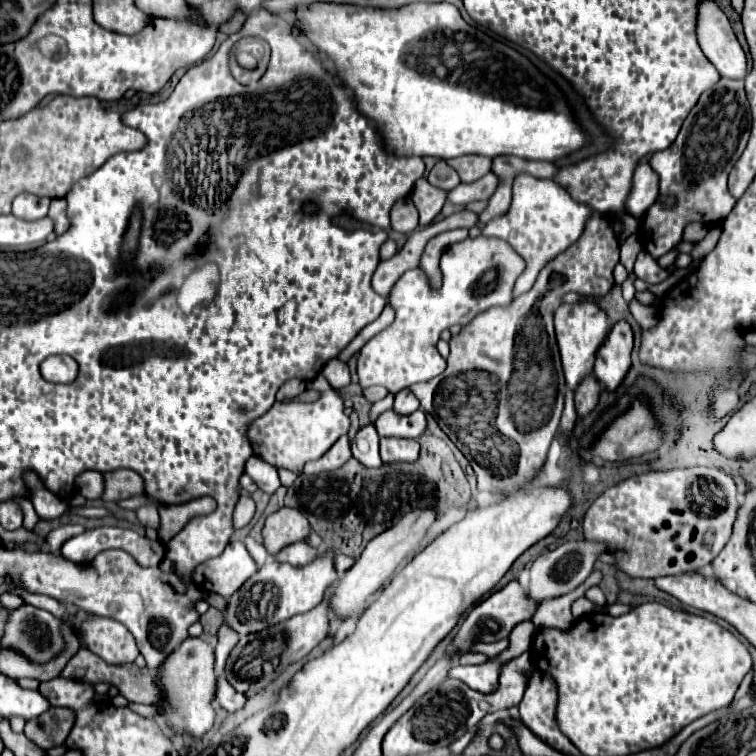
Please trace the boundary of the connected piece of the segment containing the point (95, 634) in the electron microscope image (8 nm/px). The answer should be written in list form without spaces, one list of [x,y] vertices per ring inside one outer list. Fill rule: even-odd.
[[[90,614],[82,625],[82,631],[87,648],[110,665],[132,663],[140,653],[134,637],[118,621]]]

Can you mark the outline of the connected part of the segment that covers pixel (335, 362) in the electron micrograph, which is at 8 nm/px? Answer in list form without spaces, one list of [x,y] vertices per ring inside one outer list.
[[[332,359],[324,365],[322,375],[328,379],[328,383],[332,387],[346,387],[350,383],[350,373],[348,373],[348,365],[340,359]]]

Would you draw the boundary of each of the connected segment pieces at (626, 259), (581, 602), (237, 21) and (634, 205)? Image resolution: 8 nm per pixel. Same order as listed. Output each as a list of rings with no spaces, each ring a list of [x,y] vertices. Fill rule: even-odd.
[[[636,235],[628,237],[628,239],[622,243],[622,247],[620,247],[620,263],[626,267],[628,273],[632,273],[632,267],[634,267],[634,261],[636,261],[636,255],[638,255],[640,249],[642,249],[642,247],[640,247],[640,241],[638,241]]]
[[[580,597],[578,601],[574,601],[574,603],[572,603],[572,615],[574,615],[574,617],[588,615],[588,613],[592,611],[592,607],[594,607],[594,605],[592,605],[586,597]]]
[[[236,13],[236,15],[226,23],[226,25],[222,25],[222,27],[220,27],[220,31],[222,31],[222,33],[226,33],[226,35],[230,35],[230,33],[234,33],[234,31],[238,31],[238,29],[242,27],[244,19],[246,19],[246,15]]]
[[[638,163],[632,189],[628,193],[626,208],[634,217],[642,215],[658,199],[658,177],[648,163]]]

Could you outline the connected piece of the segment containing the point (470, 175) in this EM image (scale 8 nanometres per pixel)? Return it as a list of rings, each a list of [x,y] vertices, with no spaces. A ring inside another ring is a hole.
[[[462,155],[456,159],[448,159],[448,165],[458,171],[464,183],[472,183],[492,171],[492,159],[482,155]]]

